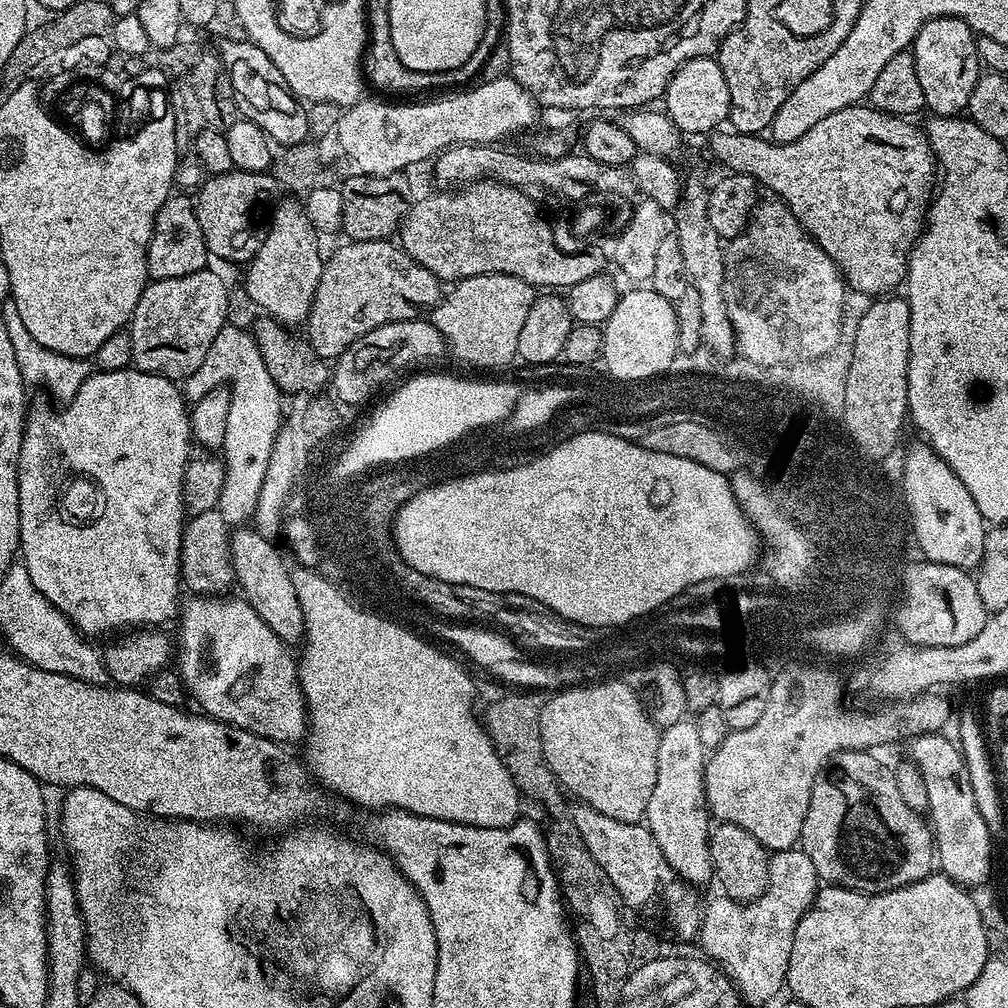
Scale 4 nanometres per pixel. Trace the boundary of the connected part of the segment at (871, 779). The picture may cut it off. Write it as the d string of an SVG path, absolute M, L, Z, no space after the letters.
M868 750L837 752L814 782L799 847L814 862L816 875L825 885L855 892L889 892L918 882L933 871L934 833L929 821L904 804L893 773L872 756L875 755Z

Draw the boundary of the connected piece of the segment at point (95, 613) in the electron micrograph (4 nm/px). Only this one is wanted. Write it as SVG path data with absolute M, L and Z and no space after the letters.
M129 366L122 370L114 370L113 372L93 371L92 375L86 378L86 382L81 386L78 390L78 394L71 402L63 405L59 410L53 407L51 403L48 404L36 404L33 408L31 405L31 407L27 409L26 423L24 426L24 445L20 451L20 461L18 462L18 510L20 511L19 555L22 557L22 563L24 563L26 570L30 574L30 582L34 582L34 586L38 586L38 590L42 590L44 597L46 597L46 599L48 599L49 602L52 603L55 608L80 631L81 636L85 638L104 636L107 632L118 631L119 628L128 628L124 630L140 630L145 626L164 626L164 623L166 623L171 616L173 619L173 617L177 615L178 601L181 599L180 588L182 592L182 577L180 575L180 547L182 546L184 525L186 523L186 513L184 511L184 472L188 469L189 459L194 452L190 408L185 401L183 391L178 387L177 381L168 380L166 377L159 376L158 374L140 372L134 366Z

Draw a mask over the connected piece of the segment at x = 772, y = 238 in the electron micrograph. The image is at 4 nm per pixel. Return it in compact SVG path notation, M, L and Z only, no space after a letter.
M776 198L757 203L752 219L744 230L727 241L724 253L724 301L730 314L732 329L736 331L736 352L757 361L773 361L776 356L789 352L785 331L789 328L798 334L802 349L800 355L829 356L841 347L841 324L844 320L846 281L840 269L805 232L786 205Z

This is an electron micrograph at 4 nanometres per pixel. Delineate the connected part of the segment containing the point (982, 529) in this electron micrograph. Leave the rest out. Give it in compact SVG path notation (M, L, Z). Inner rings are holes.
M926 442L912 444L904 452L905 462L908 468L904 472L907 483L907 499L905 501L908 516L912 519L911 535L918 538L920 545L923 545L928 556L934 564L945 564L965 570L979 569L980 559L984 553L984 543L986 542L986 521L984 515L978 510L974 498L970 498L970 490L962 486L962 478L950 470L950 466L933 450Z

